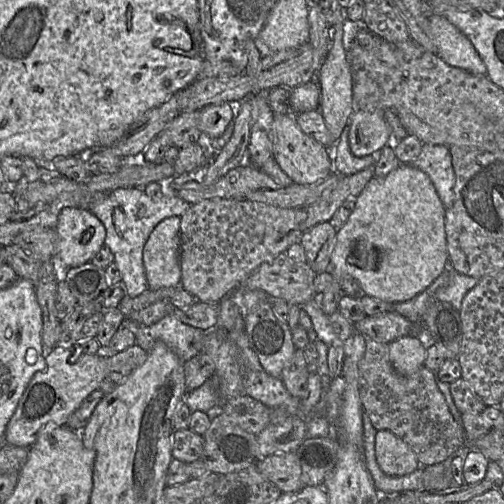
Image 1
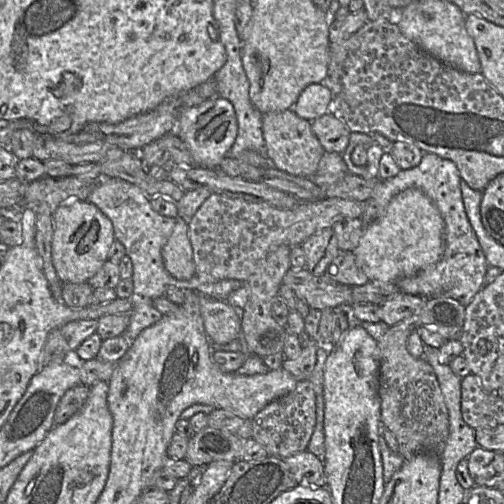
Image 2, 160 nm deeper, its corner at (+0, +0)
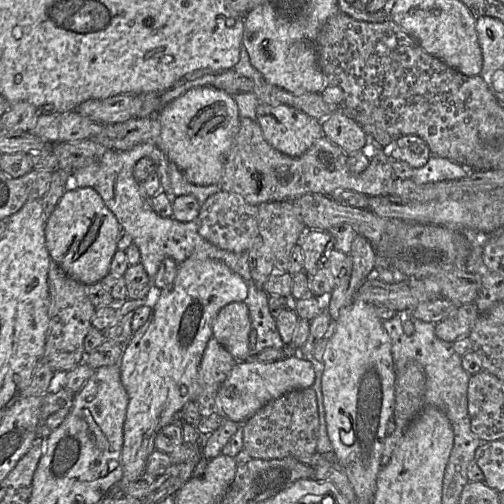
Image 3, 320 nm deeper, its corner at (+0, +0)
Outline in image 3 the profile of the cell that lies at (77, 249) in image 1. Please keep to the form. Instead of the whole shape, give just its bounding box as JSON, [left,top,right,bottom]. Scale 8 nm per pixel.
[45,187,120,285]

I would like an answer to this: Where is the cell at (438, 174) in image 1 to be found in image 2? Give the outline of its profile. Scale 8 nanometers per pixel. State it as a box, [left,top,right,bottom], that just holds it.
[362,153,488,307]

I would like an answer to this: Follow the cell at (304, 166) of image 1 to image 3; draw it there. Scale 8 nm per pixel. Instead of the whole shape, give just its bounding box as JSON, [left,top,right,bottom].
[256,103,323,157]

